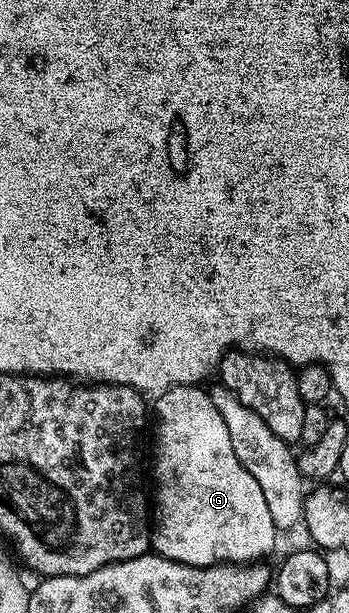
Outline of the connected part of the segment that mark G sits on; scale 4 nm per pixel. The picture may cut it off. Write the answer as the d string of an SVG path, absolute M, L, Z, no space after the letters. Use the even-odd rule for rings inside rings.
M203 386L172 387L168 391L159 392L156 403L156 483L160 488L154 491L154 522L150 527L150 547L153 552L166 557L175 563L182 565L194 565L195 567L209 567L215 563L255 563L263 560L276 547L278 530L272 517L270 506L266 505L265 494L254 477L242 467L230 445L230 434L225 421L222 421L222 413L214 407L209 392Z

